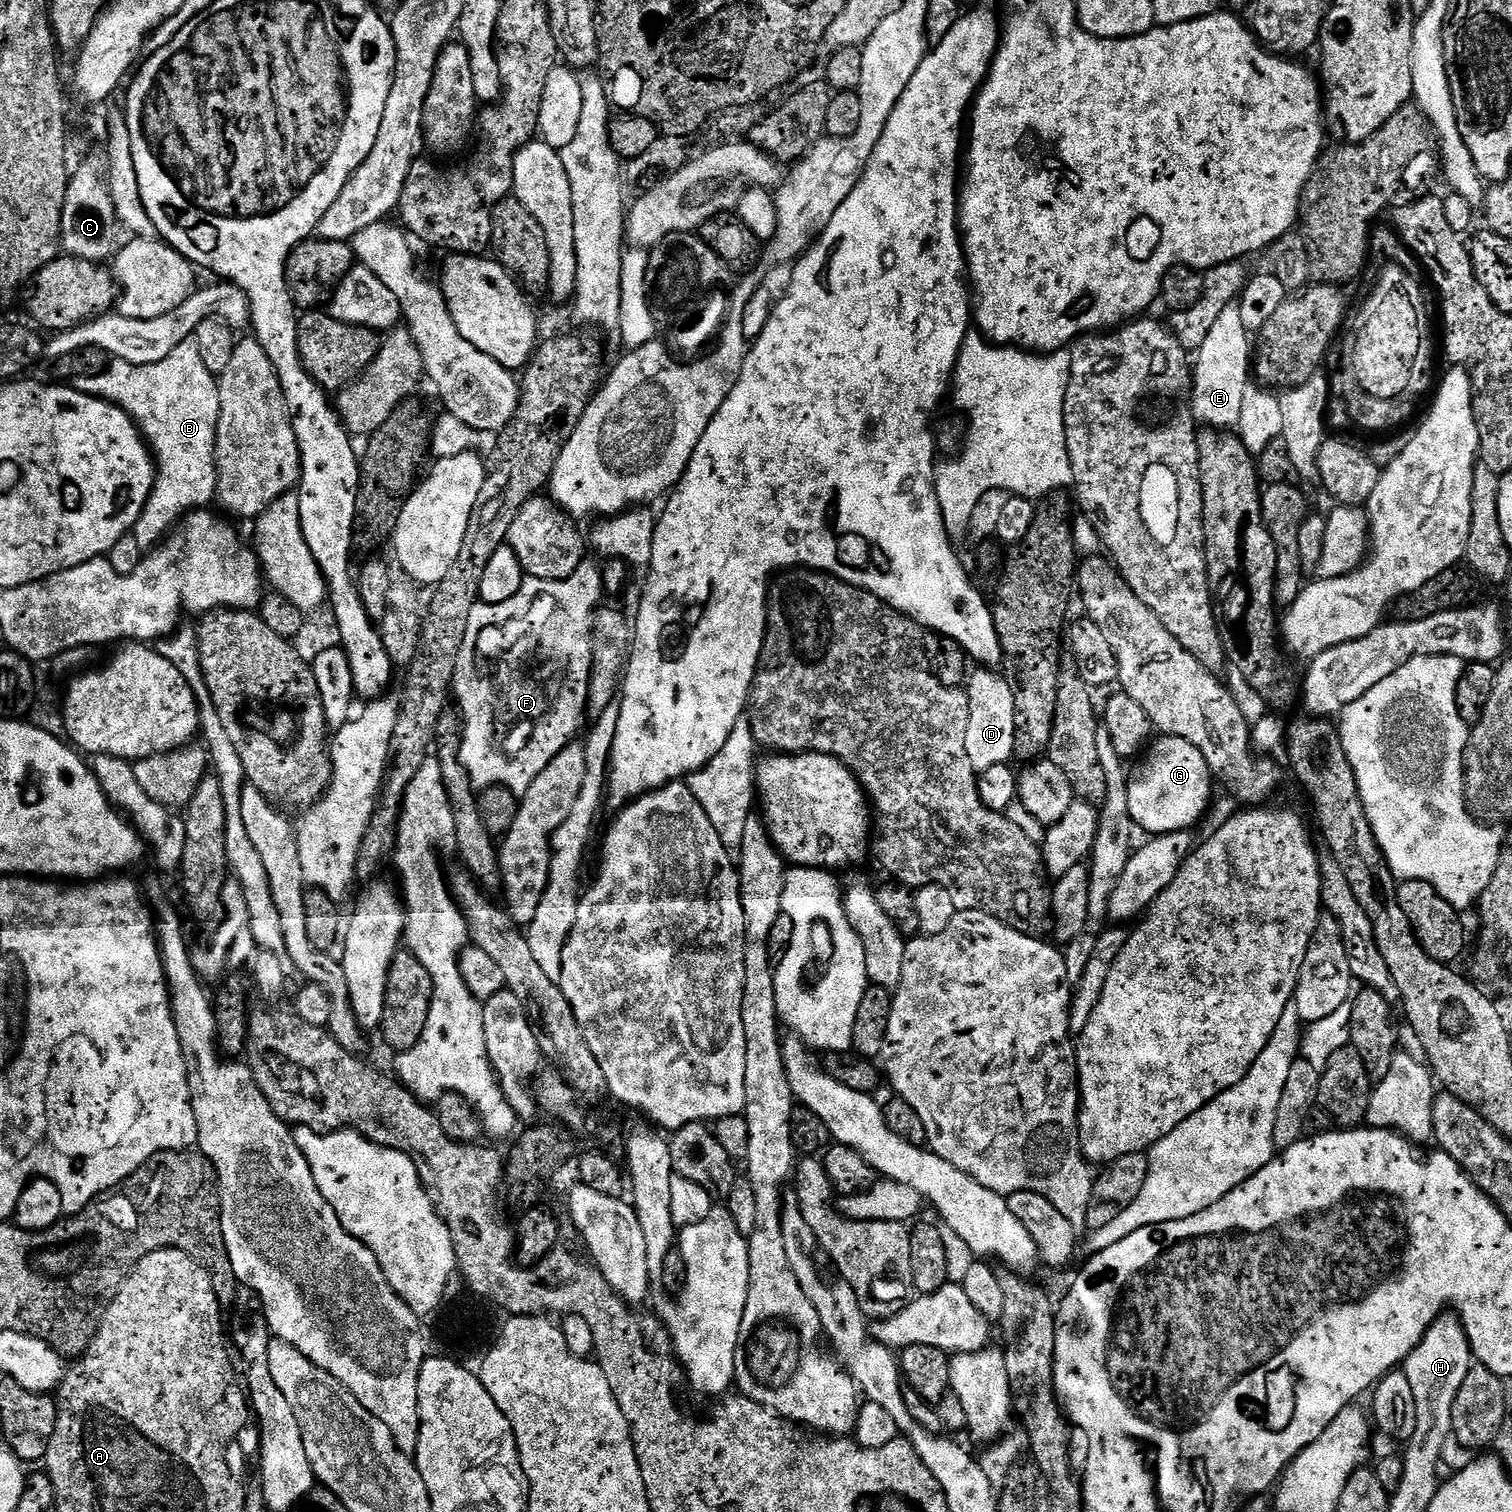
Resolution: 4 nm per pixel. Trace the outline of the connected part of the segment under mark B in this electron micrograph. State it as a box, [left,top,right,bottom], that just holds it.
[74,339,220,550]

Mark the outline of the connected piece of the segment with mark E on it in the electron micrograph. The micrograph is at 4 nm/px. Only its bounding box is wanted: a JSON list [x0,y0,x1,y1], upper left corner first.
[1190,303,1250,430]

